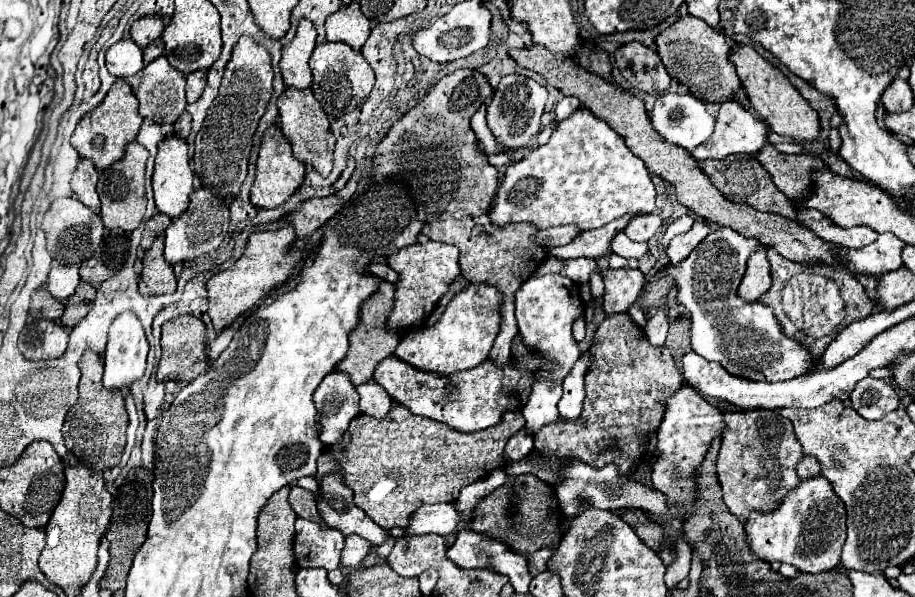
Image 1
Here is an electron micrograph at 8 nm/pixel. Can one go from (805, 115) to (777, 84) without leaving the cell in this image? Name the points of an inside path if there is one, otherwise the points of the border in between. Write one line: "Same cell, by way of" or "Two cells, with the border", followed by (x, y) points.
Same cell, by way of (801, 112), (790, 110)

